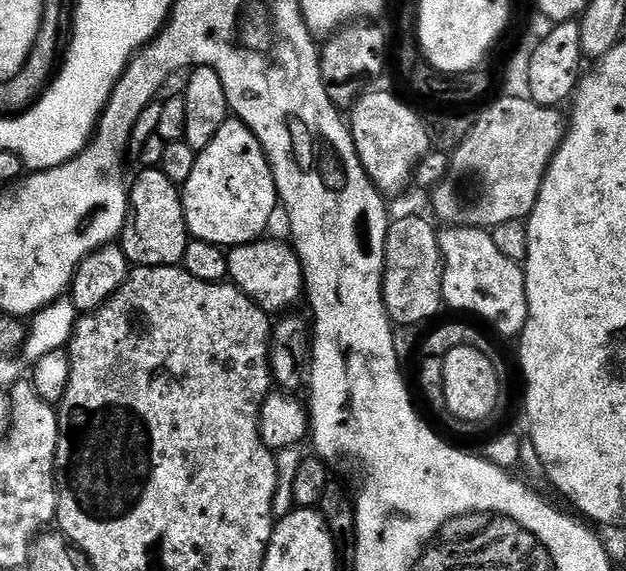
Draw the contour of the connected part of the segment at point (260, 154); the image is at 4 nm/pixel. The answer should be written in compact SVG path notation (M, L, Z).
M230 118L224 123L210 146L206 146L203 152L197 155L193 173L182 185L182 195L189 233L197 241L223 246L228 250L235 248L237 244L259 241L267 233L264 231L267 230L276 208L278 209L276 179L272 176L268 156L262 150L256 135L235 118Z

